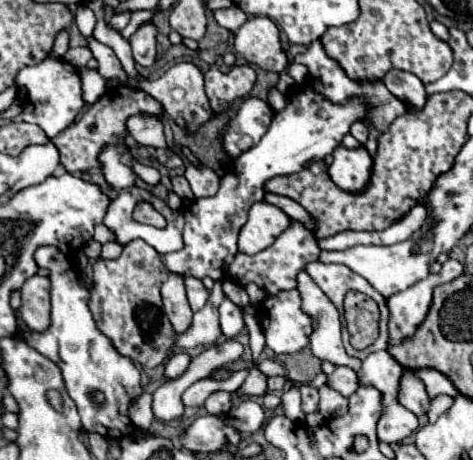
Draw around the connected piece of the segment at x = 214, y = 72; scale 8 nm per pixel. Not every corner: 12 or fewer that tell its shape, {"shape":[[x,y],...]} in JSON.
{"shape":[[248,64],[222,72],[212,66],[204,82],[214,114],[246,98],[256,72]]}

